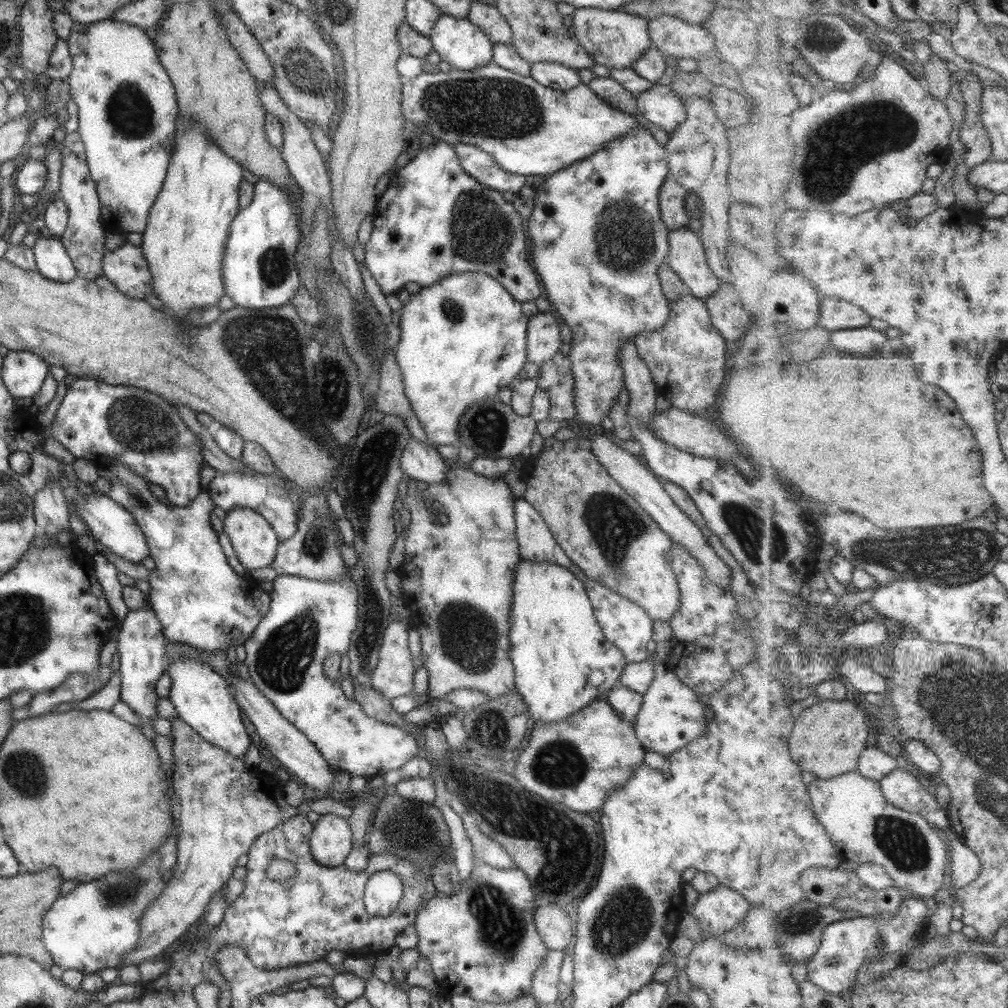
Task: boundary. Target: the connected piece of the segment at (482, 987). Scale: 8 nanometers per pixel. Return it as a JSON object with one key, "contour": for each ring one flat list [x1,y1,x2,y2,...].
{"contour":[[477,863,472,865,469,876,465,880,465,884,459,885,451,894,435,893,432,898,421,902,420,907,417,907,416,918,413,925,417,935,417,952,423,960,430,962,431,972,435,977,435,983,438,985,439,996,449,999,451,995,463,994,469,999,477,1002,489,1002,493,1004,501,1002,511,1002,521,996,529,995,531,993,531,981,533,981,533,973,537,967,541,965,541,959,545,957,545,943,541,940,539,933,536,931,534,925,534,909,533,900,536,896,529,886,529,879,525,876,522,870,517,867,498,869,491,868,487,864]]}

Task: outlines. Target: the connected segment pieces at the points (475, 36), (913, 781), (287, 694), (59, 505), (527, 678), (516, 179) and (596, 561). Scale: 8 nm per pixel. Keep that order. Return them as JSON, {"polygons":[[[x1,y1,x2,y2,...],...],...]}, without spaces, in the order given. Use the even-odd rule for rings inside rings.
{"polygons":[[[441,15,428,39,432,51,452,69,474,71,492,62,492,42,466,19]],[[895,769,880,781,883,794,895,806,924,815,937,828,950,826,948,812,939,807,919,780,904,769]],[[276,575,272,580,272,591,270,593,270,604,267,614,263,617,255,630,249,635,249,638,245,640,241,648,244,649,246,657,244,658,243,664,246,666,247,672,249,674,249,681,251,681,260,691,260,693,267,699,271,704,274,705,275,710,289,721,297,730,300,730,305,738,309,739,309,742,315,746,315,749,321,756,325,759,325,762,329,766,336,768,338,771,348,772,351,777,362,776,366,778,371,778,374,775,379,775,381,772,389,772,390,770,398,769,403,766,408,760,412,758,420,758,422,756,421,750,417,748,415,744,415,737,408,732,391,732,389,727,389,732,369,732,374,727,374,721,367,717,361,710,361,707,354,699,347,700,341,691,338,680,333,681,325,678,322,671,322,662,330,654,346,654,348,646,351,642,351,635,357,626,357,589,352,577,347,577,346,579,337,579,336,581,322,581,322,580,309,580,308,578,301,578,289,575]],[[55,481,45,483,32,502,34,523,48,538,53,539,58,532,69,529,67,504]],[[519,557,513,576,512,576,512,599,511,599,511,616,509,616,509,648,508,655,512,665,514,666,514,690,518,692,526,706,529,718,535,723,550,723,553,721,562,721,562,718,567,718,572,715,572,712,582,709,588,702,599,698,600,694,610,690,610,686,617,684,617,680,623,667,626,665,625,659,622,657,621,651,609,642,602,633,601,627,596,623,593,617,593,610,590,600,586,595,583,583,573,576,572,572,564,569,562,566,557,566,552,562,547,561,528,561],[593,670,599,670,603,674,603,682,598,686,591,686,587,683,587,676]],[[455,143,453,147,460,167,465,174,479,184,500,193,511,192,512,194,515,194,525,184,523,175,505,172,499,168,490,154,484,153,481,149,461,143]],[[576,437,555,442,551,448,533,457,533,466,525,470,525,494,522,500,543,519,555,543,587,578,641,606,652,622,668,622,675,614,679,606,679,591,670,567,669,556,673,550,671,540,637,502,605,473,590,449,579,447]]]}

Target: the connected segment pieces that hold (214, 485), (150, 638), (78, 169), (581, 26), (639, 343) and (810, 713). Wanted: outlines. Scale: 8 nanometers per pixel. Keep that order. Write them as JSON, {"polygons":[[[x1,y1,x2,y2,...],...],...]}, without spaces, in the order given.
{"polygons":[[[251,470,230,471,227,474,215,471,214,478,203,487,203,491,208,495,211,503,223,511,227,512,233,508,249,508,261,515,271,525,279,543,291,538,297,529,303,498,300,498,300,493,289,487,281,477,261,475]],[[143,606,139,610,129,610,120,622,116,640,116,652,119,654,119,700,129,706,129,710,138,716,138,720,144,726,143,732,148,738,155,735,150,728,150,722,156,717,154,707,158,699,158,696,153,692,153,685,165,673,168,665,165,643,166,638,163,636,161,623,153,614,150,606]],[[77,132,66,134,60,142,62,167,60,170,60,187,57,198,66,206,68,221,66,229,58,238,65,248,77,275,93,280,102,275,101,263,106,249,103,245,105,230,102,226,100,204,96,193,96,186,91,180,86,162,82,140]],[[597,8,575,9,571,33,586,50,595,65,607,69,630,69,633,63,651,46,647,32,648,20,615,10]],[[689,294,668,305,665,324,656,331,637,333,632,341,637,356,650,372,657,394,669,399,671,407,692,414,702,413,711,404,717,404,719,387,732,362,725,353,729,345,712,327,708,310,701,299]],[[825,699,824,701,811,705,799,715,796,719,795,730,792,730,791,750,793,750,793,758,797,758,797,764,803,770,813,772,813,774,817,774,821,779,833,778,857,771,861,754,872,745,874,737,869,732,869,729,872,727,869,714,870,712,863,705,855,705,853,702,845,699]]]}

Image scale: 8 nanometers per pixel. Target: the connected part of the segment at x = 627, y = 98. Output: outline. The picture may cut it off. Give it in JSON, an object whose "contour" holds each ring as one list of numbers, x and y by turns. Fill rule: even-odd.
{"contour":[[594,77,586,85,614,110,624,112,632,117,638,117,636,97,611,77]]}

